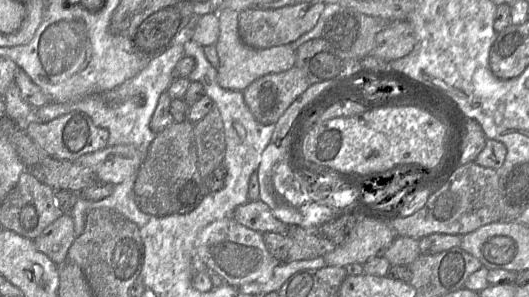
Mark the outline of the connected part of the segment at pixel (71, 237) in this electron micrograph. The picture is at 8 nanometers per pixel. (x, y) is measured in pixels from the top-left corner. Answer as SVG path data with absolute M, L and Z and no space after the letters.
M63 214L33 240L36 248L56 265L67 261L69 248L75 240L74 221L70 214Z

